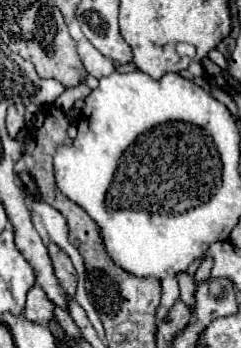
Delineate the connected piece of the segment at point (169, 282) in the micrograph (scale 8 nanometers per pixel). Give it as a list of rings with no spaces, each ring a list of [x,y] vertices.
[[[167,276],[161,280],[163,284],[163,296],[161,296],[161,306],[157,310],[157,320],[163,320],[169,312],[169,308],[175,304],[175,300],[179,298],[179,286],[177,286],[177,280],[175,276]]]

